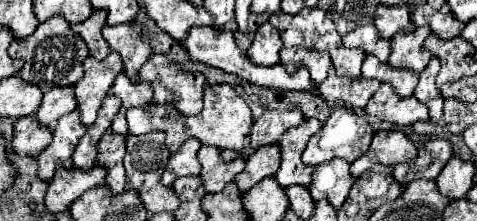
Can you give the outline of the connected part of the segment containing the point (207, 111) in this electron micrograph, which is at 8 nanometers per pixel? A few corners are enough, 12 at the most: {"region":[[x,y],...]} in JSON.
{"region":[[210,85],[204,109],[182,115],[172,103],[126,113],[128,133],[164,131],[176,153],[196,137],[242,151],[252,111],[230,85]]}

